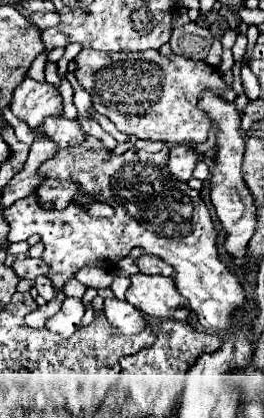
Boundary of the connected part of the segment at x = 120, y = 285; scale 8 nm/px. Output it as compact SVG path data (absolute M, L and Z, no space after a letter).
M115 275L113 283L111 283L111 291L115 293L115 297L119 297L121 301L125 301L125 291L129 287L129 277L123 277L123 275Z

